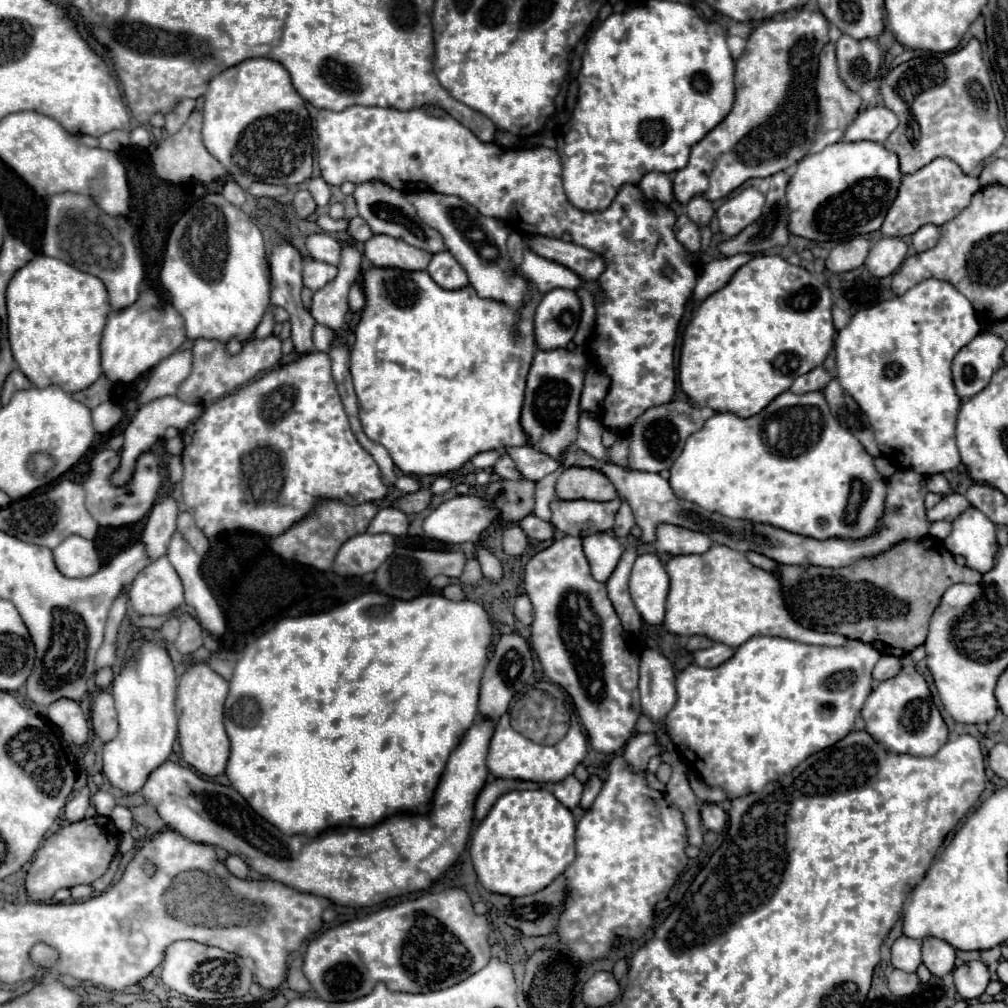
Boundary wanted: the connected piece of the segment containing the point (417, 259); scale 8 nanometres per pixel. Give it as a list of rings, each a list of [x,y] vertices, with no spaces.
[[[379,234],[365,242],[365,256],[375,268],[425,270],[433,254],[421,248],[415,248],[403,240]]]

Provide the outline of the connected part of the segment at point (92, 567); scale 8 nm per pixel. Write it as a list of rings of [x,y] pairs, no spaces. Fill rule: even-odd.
[[[69,536],[55,550],[55,564],[67,578],[87,578],[99,572],[99,554],[95,544],[81,536]]]

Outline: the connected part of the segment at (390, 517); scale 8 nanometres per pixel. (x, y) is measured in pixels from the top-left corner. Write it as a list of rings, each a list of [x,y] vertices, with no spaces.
[[[381,508],[371,520],[367,532],[387,532],[391,536],[405,536],[409,532],[409,518],[397,508]]]

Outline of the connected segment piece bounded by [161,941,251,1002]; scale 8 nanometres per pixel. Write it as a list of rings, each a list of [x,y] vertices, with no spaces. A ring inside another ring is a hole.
[[[177,941],[171,944],[171,948],[167,948],[167,954],[165,954],[165,960],[161,964],[163,972],[161,972],[161,980],[175,992],[179,994],[185,994],[189,1000],[193,1002],[205,1002],[209,1000],[209,990],[203,990],[203,988],[197,988],[193,986],[193,974],[197,972],[197,968],[203,964],[203,962],[209,962],[209,960],[231,960],[239,966],[241,974],[239,974],[239,986],[237,986],[237,996],[245,996],[249,992],[249,984],[251,984],[251,970],[247,968],[247,964],[243,962],[243,958],[235,956],[235,954],[225,954],[221,952],[219,948],[209,948],[209,946],[203,946],[203,944],[197,944],[195,941]]]

